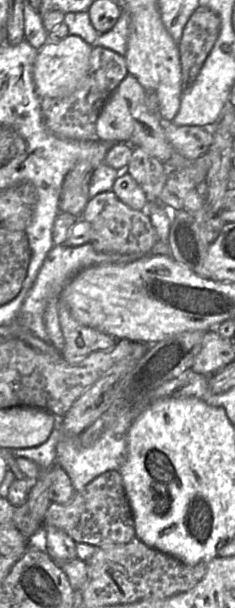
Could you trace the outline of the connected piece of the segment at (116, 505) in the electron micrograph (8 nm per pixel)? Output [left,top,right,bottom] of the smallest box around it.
[44,470,135,547]

